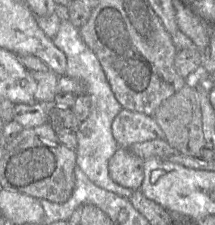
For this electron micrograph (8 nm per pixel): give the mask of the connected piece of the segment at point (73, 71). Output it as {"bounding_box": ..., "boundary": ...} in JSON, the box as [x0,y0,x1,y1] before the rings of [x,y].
{"bounding_box":[53,18,133,199],"boundary":[[[61,18],[59,31],[53,38],[53,43],[66,55],[66,75],[81,79],[85,83],[86,94],[91,97],[90,114],[81,122],[76,131],[78,140],[76,165],[96,186],[129,199],[133,190],[122,187],[114,182],[108,172],[109,160],[119,148],[112,134],[112,123],[123,107],[115,98],[96,54],[81,38],[79,28],[74,26],[68,19]]]}

